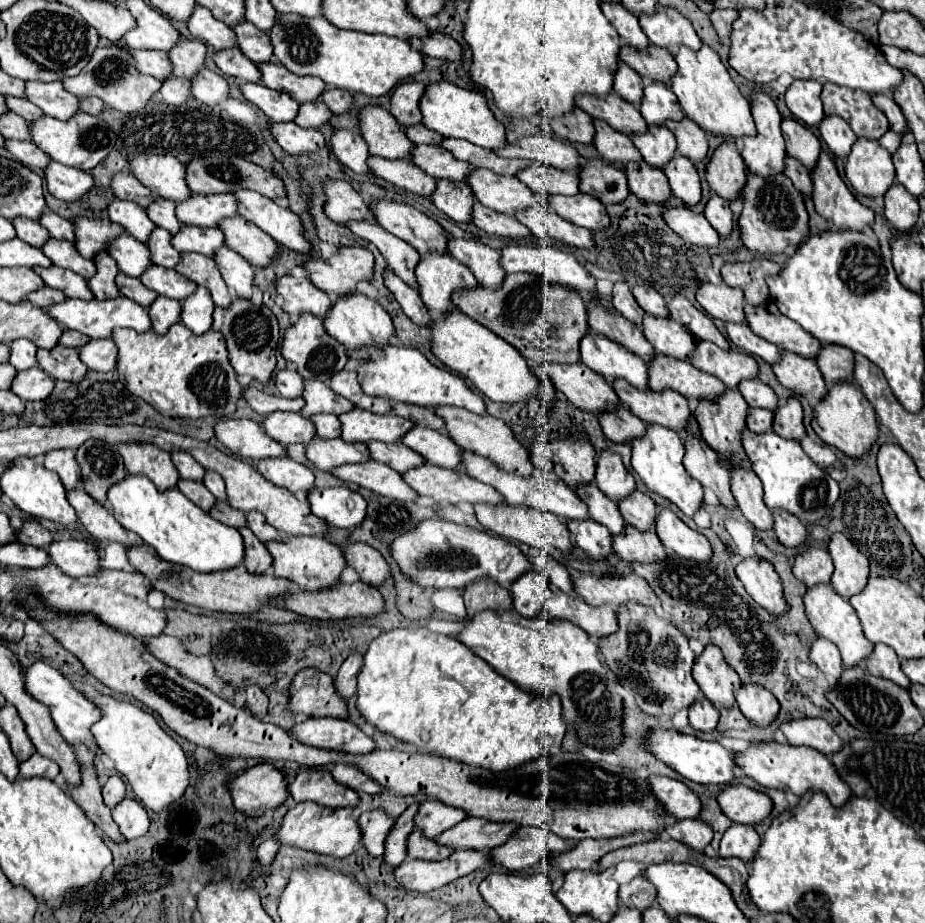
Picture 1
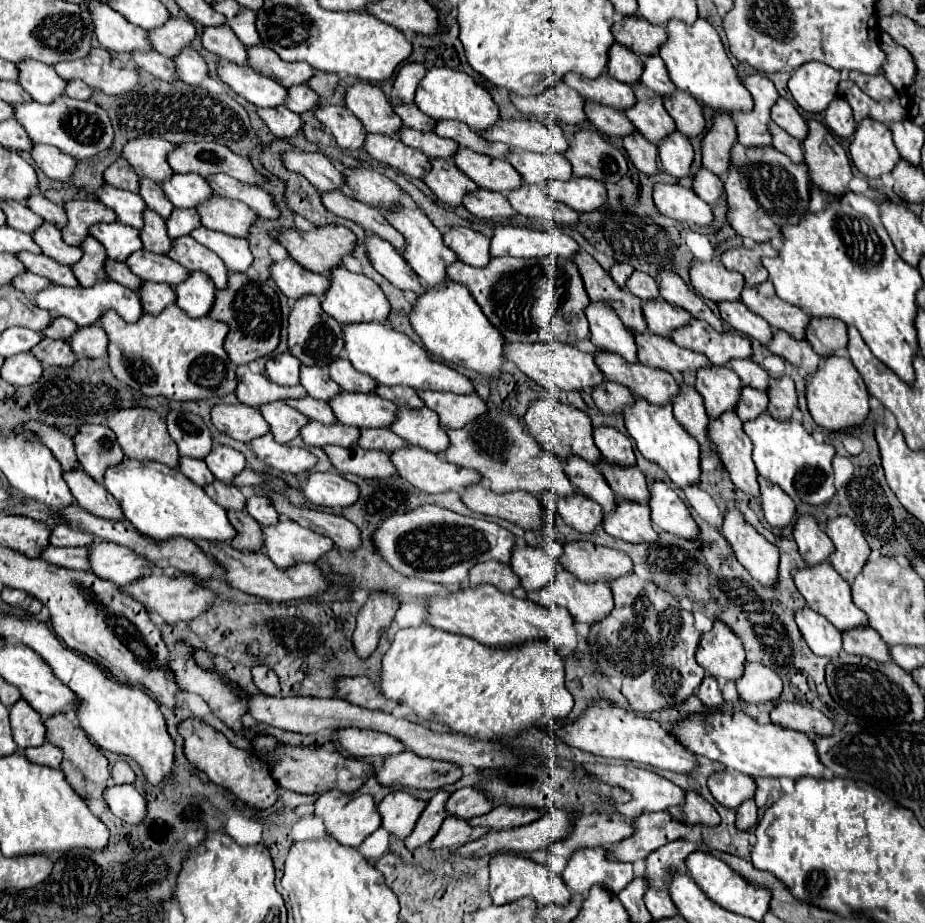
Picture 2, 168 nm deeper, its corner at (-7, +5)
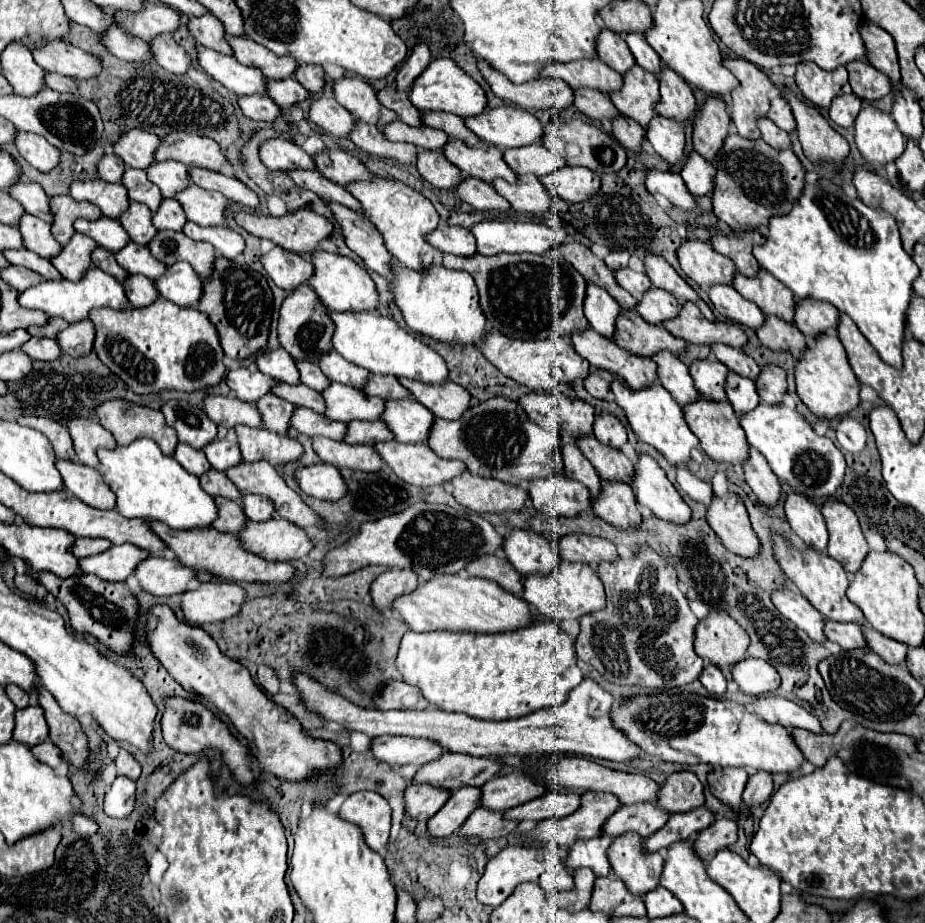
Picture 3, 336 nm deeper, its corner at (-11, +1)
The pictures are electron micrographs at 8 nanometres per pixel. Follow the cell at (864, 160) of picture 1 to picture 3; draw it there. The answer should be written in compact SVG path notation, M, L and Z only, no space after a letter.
M864 104L854 122L856 146L864 160L872 166L888 164L904 152L904 134L892 122L892 114L874 110L872 104Z

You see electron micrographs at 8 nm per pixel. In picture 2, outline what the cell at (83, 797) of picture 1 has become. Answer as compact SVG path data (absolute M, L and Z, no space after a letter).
M56 714L52 718L48 718L46 722L46 736L50 738L50 742L58 748L62 748L64 752L64 760L62 760L62 772L68 780L68 784L76 790L76 794L80 798L104 798L104 790L108 786L110 774L108 774L108 760L106 756L98 750L98 746L94 746L88 736L84 734L82 728L74 726L72 720L64 714Z

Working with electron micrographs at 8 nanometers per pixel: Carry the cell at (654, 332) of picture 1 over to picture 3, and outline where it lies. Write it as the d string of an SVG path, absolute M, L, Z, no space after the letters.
M654 288L648 290L648 294L642 294L642 298L636 304L636 312L650 324L660 324L668 318L674 318L680 312L680 304L674 298L674 294L668 294L668 290Z

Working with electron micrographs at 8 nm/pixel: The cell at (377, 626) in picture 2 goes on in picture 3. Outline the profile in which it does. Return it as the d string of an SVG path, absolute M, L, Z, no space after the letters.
M386 570L380 574L370 588L374 606L380 612L386 612L394 598L412 592L418 586L418 576L414 570Z

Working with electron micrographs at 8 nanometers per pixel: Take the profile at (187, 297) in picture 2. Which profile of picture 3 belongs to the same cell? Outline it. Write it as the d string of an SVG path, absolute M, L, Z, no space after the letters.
M176 262L168 266L168 270L154 280L158 294L178 306L192 306L196 308L202 296L202 280L200 276L188 266L188 262Z

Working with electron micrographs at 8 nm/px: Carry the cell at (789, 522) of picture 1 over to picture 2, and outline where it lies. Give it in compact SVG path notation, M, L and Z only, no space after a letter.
M758 478L758 482L762 490L762 510L768 524L772 528L786 528L796 516L794 500L766 478Z

